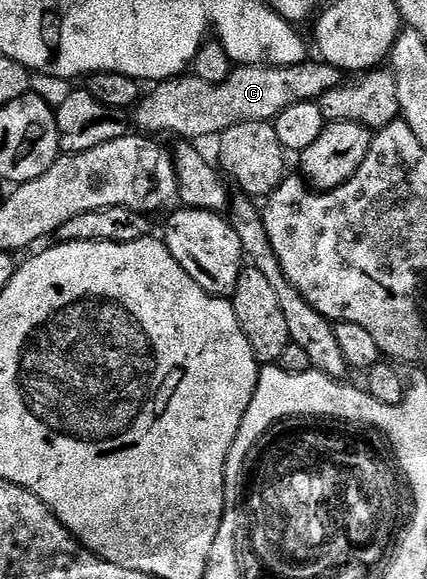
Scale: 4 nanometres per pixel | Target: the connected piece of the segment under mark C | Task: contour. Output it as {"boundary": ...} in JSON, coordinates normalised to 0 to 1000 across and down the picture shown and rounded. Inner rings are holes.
{"boundary":[[[717,105],[681,116],[564,112],[511,145],[464,133],[407,133],[377,140],[342,171],[337,166],[328,173],[319,187],[321,206],[342,219],[342,228],[389,226],[396,233],[436,233],[443,244],[489,233],[511,235],[560,212],[632,211],[681,180],[735,176],[775,152],[799,147],[803,130],[792,117],[740,107]]]}

